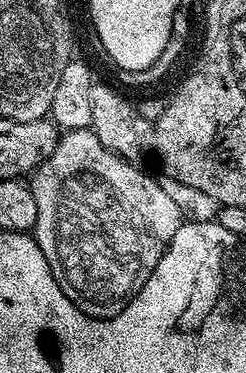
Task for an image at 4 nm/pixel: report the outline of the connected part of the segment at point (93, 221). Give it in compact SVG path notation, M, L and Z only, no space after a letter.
M91 131L62 132L57 138L57 146L53 149L52 155L32 174L28 186L33 193L37 208L35 236L43 255L47 255L51 275L55 275L55 283L59 283L63 295L67 295L67 299L76 309L83 311L91 318L112 319L122 316L125 308L143 292L146 283L153 278L154 271L161 264L161 257L183 223L183 214L181 208L175 203L175 199L171 199L171 195L167 195L167 191L163 187L153 185L152 181L146 181L145 177L138 176L119 155L107 150Z

